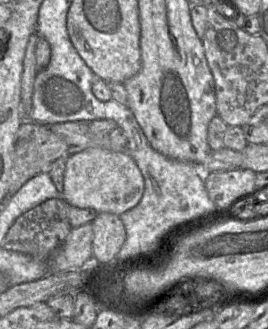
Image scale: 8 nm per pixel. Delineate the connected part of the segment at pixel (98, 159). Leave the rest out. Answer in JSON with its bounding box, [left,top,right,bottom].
[62,148,144,216]

